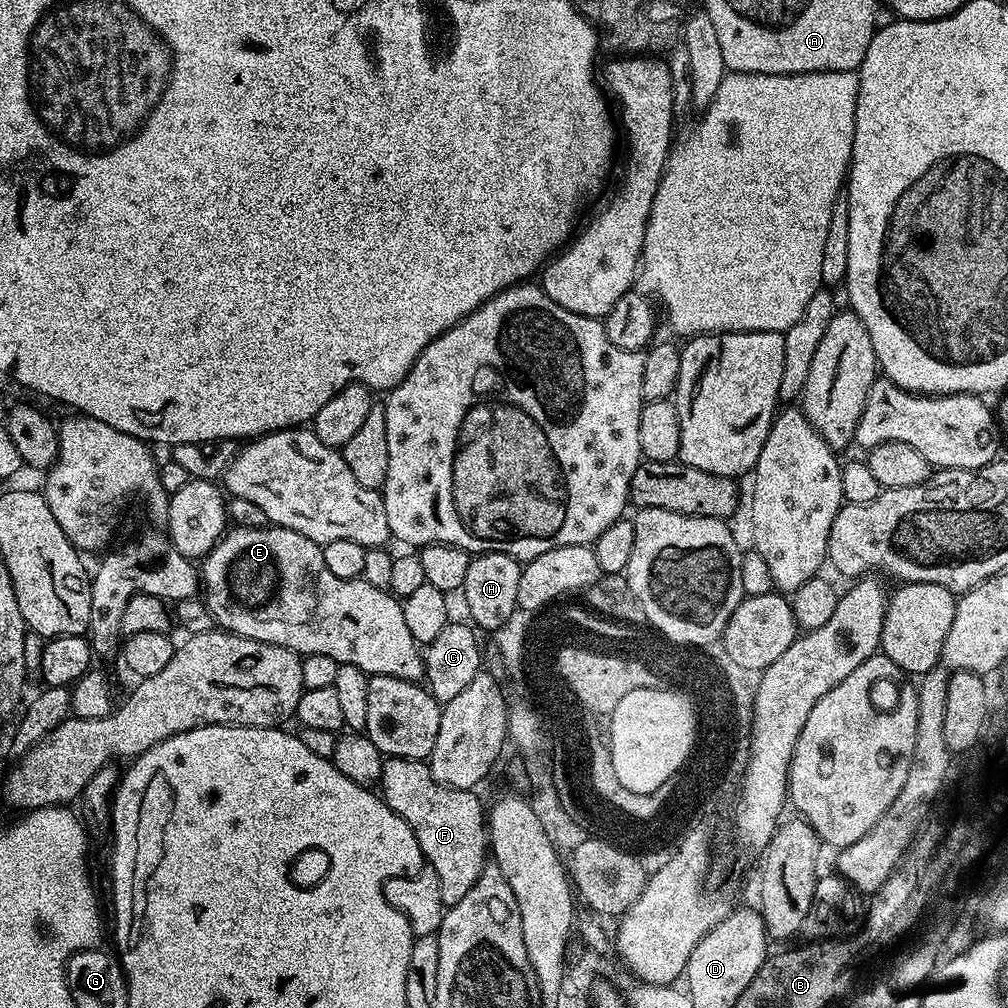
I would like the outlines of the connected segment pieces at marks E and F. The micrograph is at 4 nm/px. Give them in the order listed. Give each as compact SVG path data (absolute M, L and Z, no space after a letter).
M232 526L202 558L198 571L202 581L202 599L213 621L223 631L233 632L267 644L277 644L301 657L326 654L338 665L358 666L369 676L393 676L419 681L424 675L424 657L406 627L404 605L391 591L370 586L363 578L337 578L322 558L322 547L289 528Z
M397 756L385 759L378 788L390 810L398 813L408 823L410 830L414 830L414 838L418 838L418 846L422 850L427 867L432 868L434 874L438 874L438 886L442 886L444 905L451 906L459 902L466 890L470 890L470 886L478 882L490 852L486 808L485 805L480 805L479 798L475 796L477 793L467 788L447 788L436 781L431 767L425 761Z

